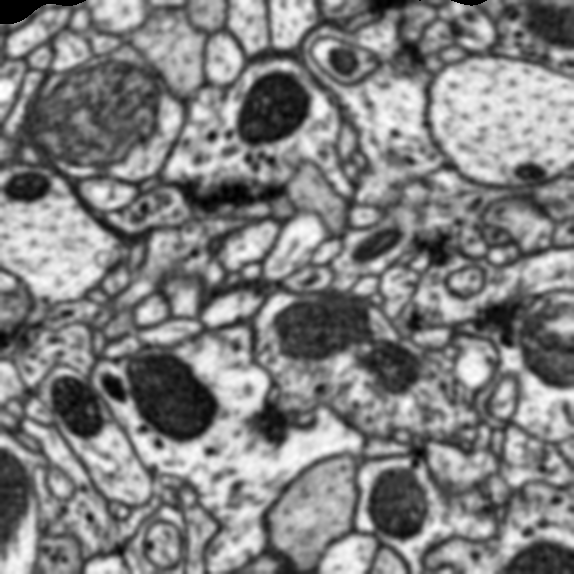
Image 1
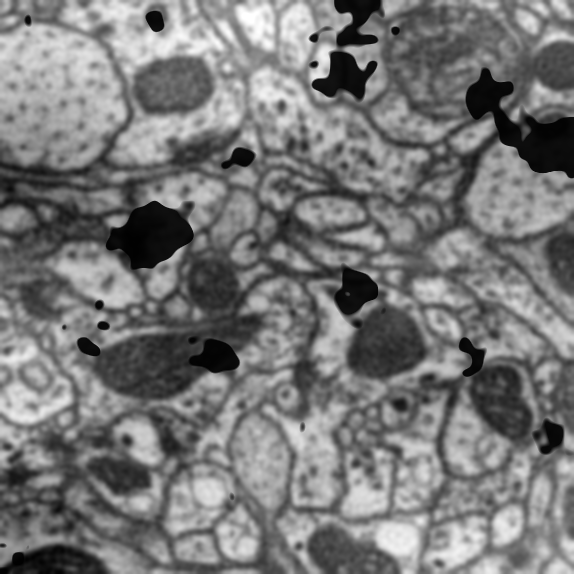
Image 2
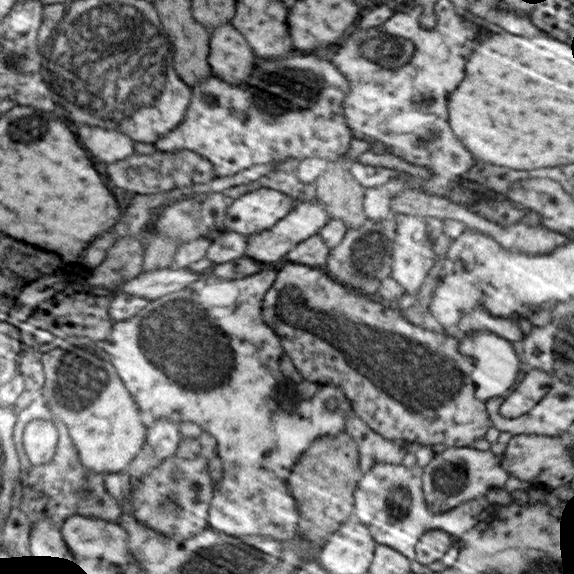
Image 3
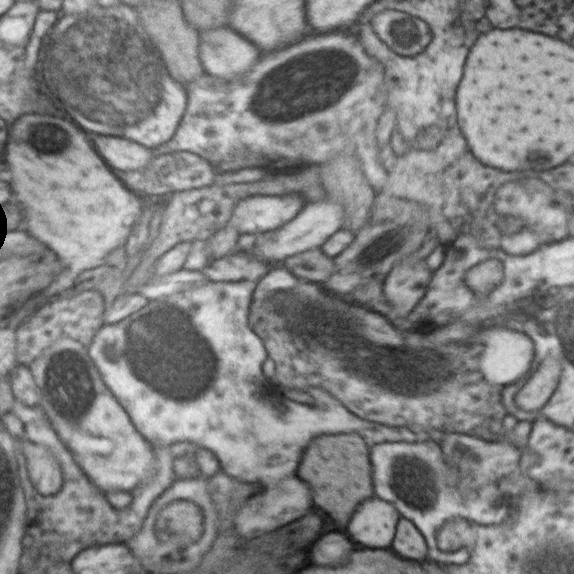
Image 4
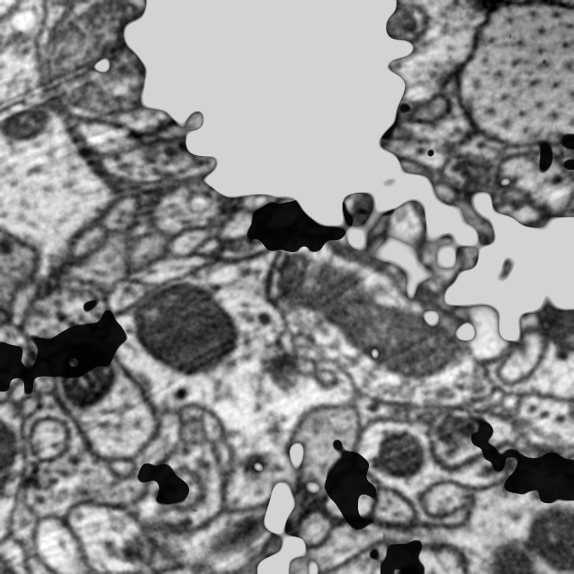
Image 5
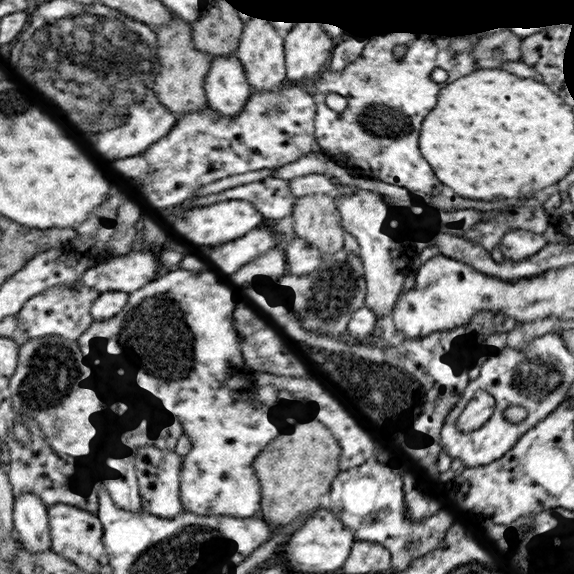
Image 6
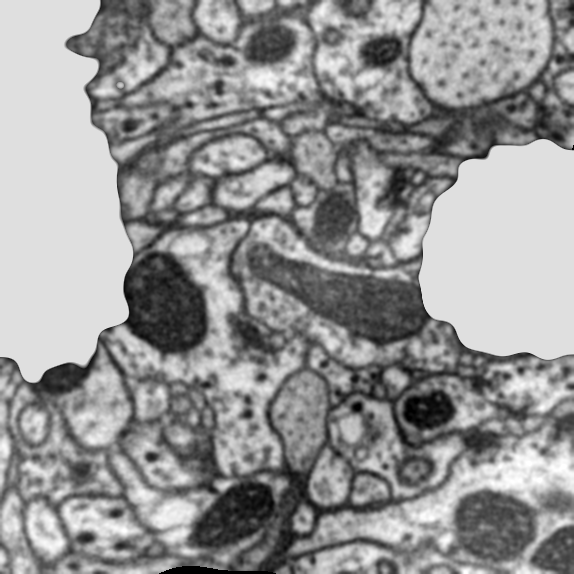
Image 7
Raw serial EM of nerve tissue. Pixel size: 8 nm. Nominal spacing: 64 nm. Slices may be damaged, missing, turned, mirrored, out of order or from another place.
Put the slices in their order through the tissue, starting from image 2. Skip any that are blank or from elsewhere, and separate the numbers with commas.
2, 6, 7, 3, 5, 4, 1

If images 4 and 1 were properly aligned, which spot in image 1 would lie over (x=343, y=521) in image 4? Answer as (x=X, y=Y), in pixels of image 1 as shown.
(x=307, y=563)

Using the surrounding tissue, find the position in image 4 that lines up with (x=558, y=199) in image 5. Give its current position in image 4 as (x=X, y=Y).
(x=559, y=223)

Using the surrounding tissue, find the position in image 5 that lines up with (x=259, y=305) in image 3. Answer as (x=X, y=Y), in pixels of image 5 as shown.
(x=262, y=283)

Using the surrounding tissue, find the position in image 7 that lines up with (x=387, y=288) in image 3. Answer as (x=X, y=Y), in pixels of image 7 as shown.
(x=351, y=240)

